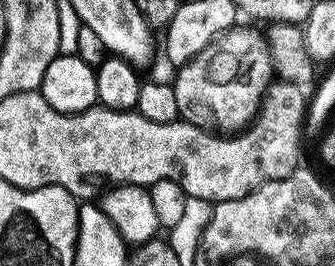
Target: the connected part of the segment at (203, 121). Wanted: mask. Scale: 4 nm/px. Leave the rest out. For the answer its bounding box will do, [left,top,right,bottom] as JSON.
[173,29,273,135]

